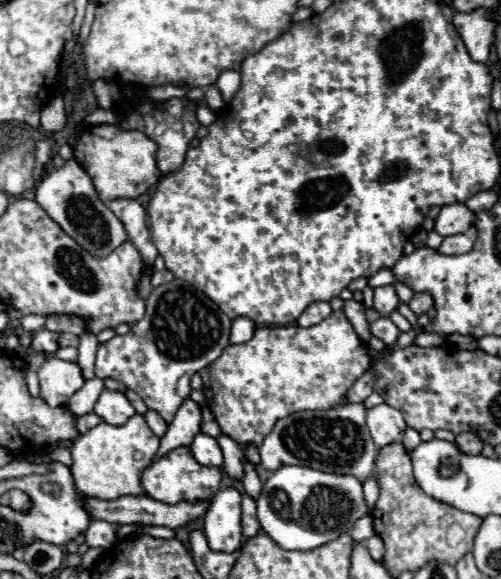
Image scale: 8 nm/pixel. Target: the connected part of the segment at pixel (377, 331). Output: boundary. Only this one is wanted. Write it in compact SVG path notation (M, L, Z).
M381 317L375 323L371 323L371 333L375 337L379 337L385 345L393 345L397 341L397 337L399 337L401 331L391 323L389 317Z

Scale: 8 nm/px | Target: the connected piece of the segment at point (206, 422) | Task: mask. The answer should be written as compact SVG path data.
M207 405L203 407L201 431L207 433L207 435L211 435L211 437L219 437L221 435L221 429L219 429L219 425L217 425L217 421L215 421L215 417L213 417L213 413L211 413L211 409Z

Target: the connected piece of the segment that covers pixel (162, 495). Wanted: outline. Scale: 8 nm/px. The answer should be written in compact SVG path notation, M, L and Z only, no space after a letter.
M189 447L173 449L161 459L153 461L141 475L141 485L145 493L161 503L179 503L179 501L197 501L197 499L211 499L219 491L221 483L221 469L205 467L195 461Z

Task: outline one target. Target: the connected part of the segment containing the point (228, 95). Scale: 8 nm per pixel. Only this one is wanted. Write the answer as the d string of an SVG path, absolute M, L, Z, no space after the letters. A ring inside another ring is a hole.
M225 71L225 73L221 73L221 77L217 79L217 87L219 87L225 103L229 103L233 99L233 93L237 93L239 83L241 83L241 77L239 77L237 71Z

